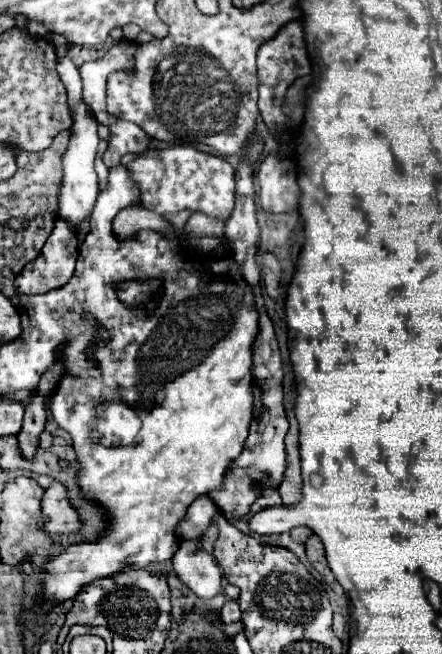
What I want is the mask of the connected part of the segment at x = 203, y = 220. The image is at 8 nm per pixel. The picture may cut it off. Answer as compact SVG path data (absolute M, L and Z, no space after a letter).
M200 212L200 214L192 214L192 216L188 218L186 230L188 230L188 234L194 232L194 236L204 236L204 234L222 236L224 222L222 222L222 220L212 220L210 216L204 216L204 214Z

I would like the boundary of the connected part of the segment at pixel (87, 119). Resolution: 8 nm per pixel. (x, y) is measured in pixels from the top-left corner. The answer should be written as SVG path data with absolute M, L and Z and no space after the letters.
M80 100L74 108L72 108L72 128L70 128L70 144L62 156L62 186L60 186L60 194L58 194L58 214L68 220L72 226L80 226L80 222L84 220L84 216L90 214L96 196L100 192L98 188L98 178L94 172L94 156L96 156L96 146L98 146L98 134L96 134L96 118L92 114L92 110L88 108L88 104L84 100Z

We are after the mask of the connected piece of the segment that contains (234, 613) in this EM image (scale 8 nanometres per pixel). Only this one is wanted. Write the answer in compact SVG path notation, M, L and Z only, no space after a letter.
M230 600L230 602L226 602L226 604L222 606L222 616L220 616L220 618L224 620L224 624L232 624L232 622L240 620L239 601Z

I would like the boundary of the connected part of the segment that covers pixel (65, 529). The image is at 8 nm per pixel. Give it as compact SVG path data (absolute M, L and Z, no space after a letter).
M52 482L42 498L44 530L50 534L72 534L78 532L80 520L76 510L66 498L66 488L60 482Z

